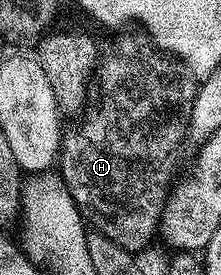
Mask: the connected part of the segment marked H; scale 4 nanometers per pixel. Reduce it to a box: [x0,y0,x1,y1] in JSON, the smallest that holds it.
[57,32,197,255]

